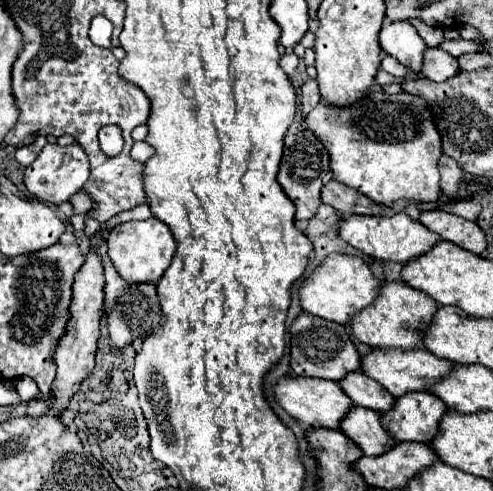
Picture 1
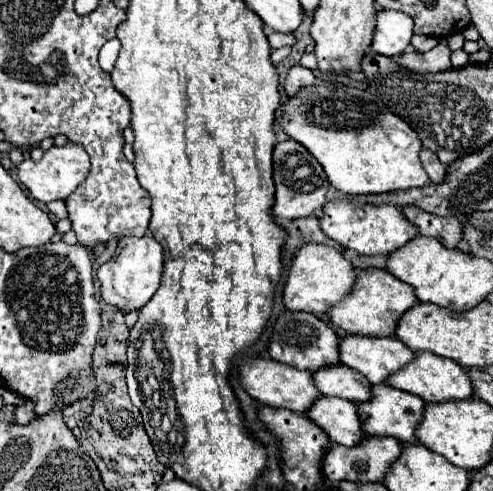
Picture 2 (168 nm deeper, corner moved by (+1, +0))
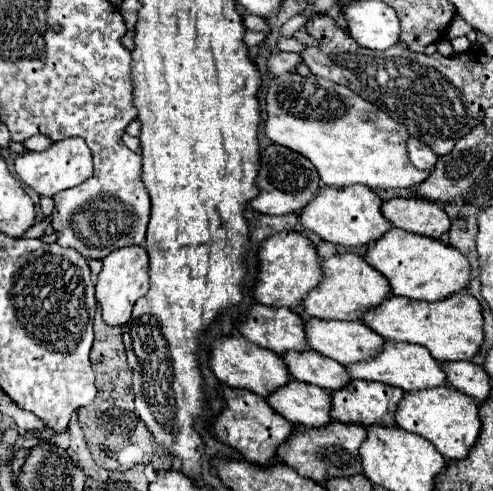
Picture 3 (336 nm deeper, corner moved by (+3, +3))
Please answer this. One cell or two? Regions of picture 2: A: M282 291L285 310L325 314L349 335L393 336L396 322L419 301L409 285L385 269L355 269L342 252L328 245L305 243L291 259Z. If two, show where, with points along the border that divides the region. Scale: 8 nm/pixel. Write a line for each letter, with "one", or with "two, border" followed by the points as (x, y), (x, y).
A: two, border (357, 270), (351, 289), (337, 302), (333, 303), (325, 313)

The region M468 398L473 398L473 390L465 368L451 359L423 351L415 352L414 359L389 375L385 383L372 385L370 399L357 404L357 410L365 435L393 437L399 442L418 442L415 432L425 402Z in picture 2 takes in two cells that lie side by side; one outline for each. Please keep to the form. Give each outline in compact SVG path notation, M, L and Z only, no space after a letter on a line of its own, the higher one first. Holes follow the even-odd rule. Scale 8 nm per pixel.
M428 351L415 352L414 359L403 365L396 373L389 375L385 383L395 389L412 393L428 403L473 398L472 385L465 368L451 359L433 355Z
M379 383L372 385L370 399L357 404L357 410L365 435L393 437L399 442L418 442L415 432L424 412L424 405L425 401L412 393L395 389L386 383Z

